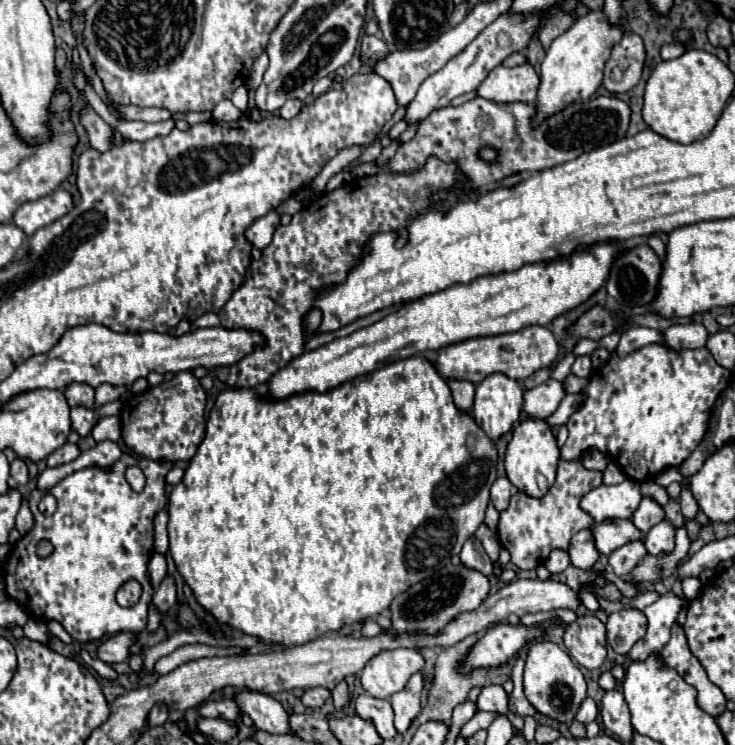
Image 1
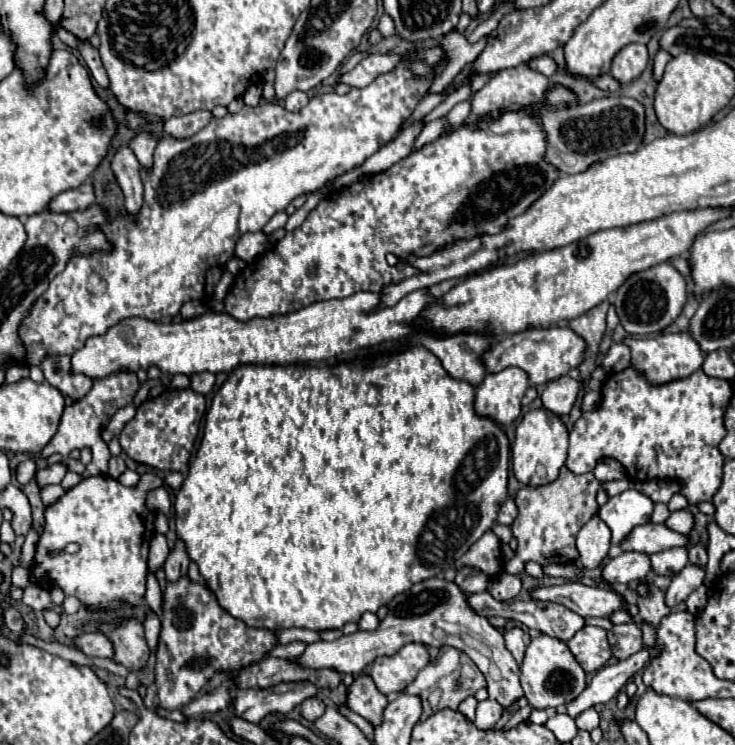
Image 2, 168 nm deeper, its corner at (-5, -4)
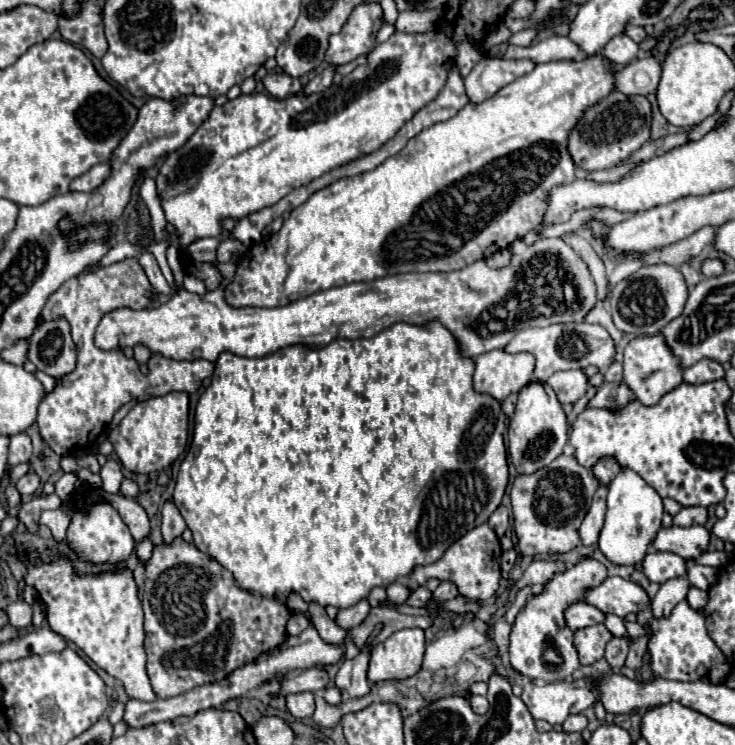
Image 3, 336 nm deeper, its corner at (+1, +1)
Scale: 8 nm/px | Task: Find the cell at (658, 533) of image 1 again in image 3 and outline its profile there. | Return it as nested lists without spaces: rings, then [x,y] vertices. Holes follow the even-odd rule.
[[[648,552],[642,560],[642,568],[648,580],[658,584],[664,584],[664,580],[670,580],[676,576],[686,576],[684,558],[672,552]]]

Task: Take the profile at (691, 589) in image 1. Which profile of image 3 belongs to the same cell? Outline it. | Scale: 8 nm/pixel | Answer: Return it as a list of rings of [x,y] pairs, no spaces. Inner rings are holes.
[[[690,586],[690,592],[688,592],[688,596],[686,596],[686,602],[688,602],[694,610],[700,610],[700,608],[704,608],[704,604],[708,602],[708,594],[706,594],[704,590],[696,588],[696,586]]]

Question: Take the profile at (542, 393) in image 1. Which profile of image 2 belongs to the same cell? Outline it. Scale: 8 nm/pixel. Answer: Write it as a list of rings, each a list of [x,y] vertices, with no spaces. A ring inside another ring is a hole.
[[[564,375],[546,385],[546,389],[542,393],[542,405],[556,415],[568,415],[572,405],[578,399],[578,391],[580,391],[578,381]]]

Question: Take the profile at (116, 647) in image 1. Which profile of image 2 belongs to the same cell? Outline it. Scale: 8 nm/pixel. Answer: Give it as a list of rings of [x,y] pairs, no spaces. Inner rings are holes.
[[[82,633],[74,637],[74,647],[86,657],[112,657],[112,643],[100,633]]]

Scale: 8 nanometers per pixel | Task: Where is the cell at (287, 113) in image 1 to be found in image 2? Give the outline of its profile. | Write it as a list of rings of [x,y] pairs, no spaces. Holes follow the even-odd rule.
[[[294,91],[294,93],[290,93],[286,99],[284,99],[284,107],[288,109],[288,111],[300,111],[304,105],[308,105],[308,101],[310,101],[310,97],[308,97],[308,93],[304,93],[304,91]]]

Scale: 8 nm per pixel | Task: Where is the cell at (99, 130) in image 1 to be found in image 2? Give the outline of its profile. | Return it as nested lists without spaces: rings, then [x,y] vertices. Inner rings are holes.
[[[122,147],[112,159],[112,169],[124,191],[126,211],[130,215],[138,215],[138,209],[142,209],[144,189],[142,189],[142,177],[140,177],[140,163],[136,155],[128,147]]]

